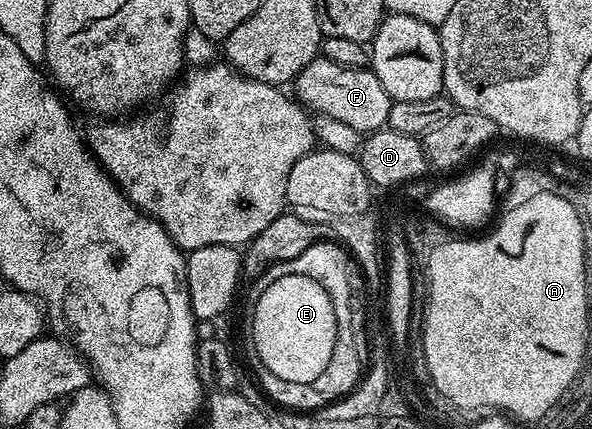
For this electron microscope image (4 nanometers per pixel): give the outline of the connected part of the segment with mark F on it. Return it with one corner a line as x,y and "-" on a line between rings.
317,55
296,76
295,85
295,96
301,106
307,107
313,114
321,117
338,119
341,123
354,127
354,131
362,135
375,133
377,129
385,128
388,124
393,100
390,95
386,95
386,87
378,83
378,75
374,75
371,68
342,67
323,55

